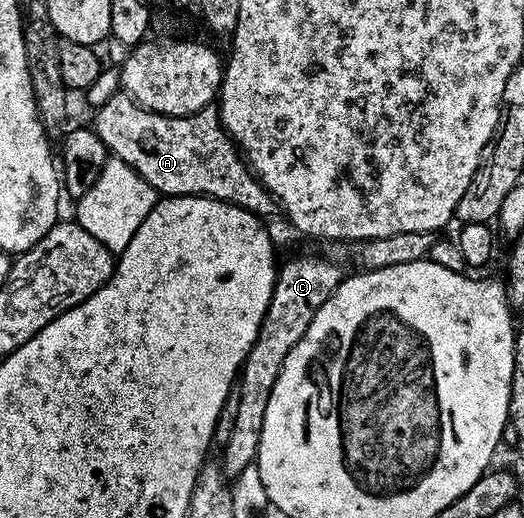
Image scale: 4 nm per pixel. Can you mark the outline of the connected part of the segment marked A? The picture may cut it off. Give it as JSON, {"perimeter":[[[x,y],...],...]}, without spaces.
{"perimeter":[[[117,92],[97,108],[94,129],[109,155],[121,158],[126,165],[134,168],[134,172],[142,176],[146,184],[155,188],[157,195],[217,198],[219,202],[233,202],[235,206],[241,206],[257,216],[270,213],[272,206],[274,210],[272,193],[256,177],[236,143],[224,131],[219,109],[215,105],[202,108],[190,116],[166,116],[140,106],[126,93]]]}

